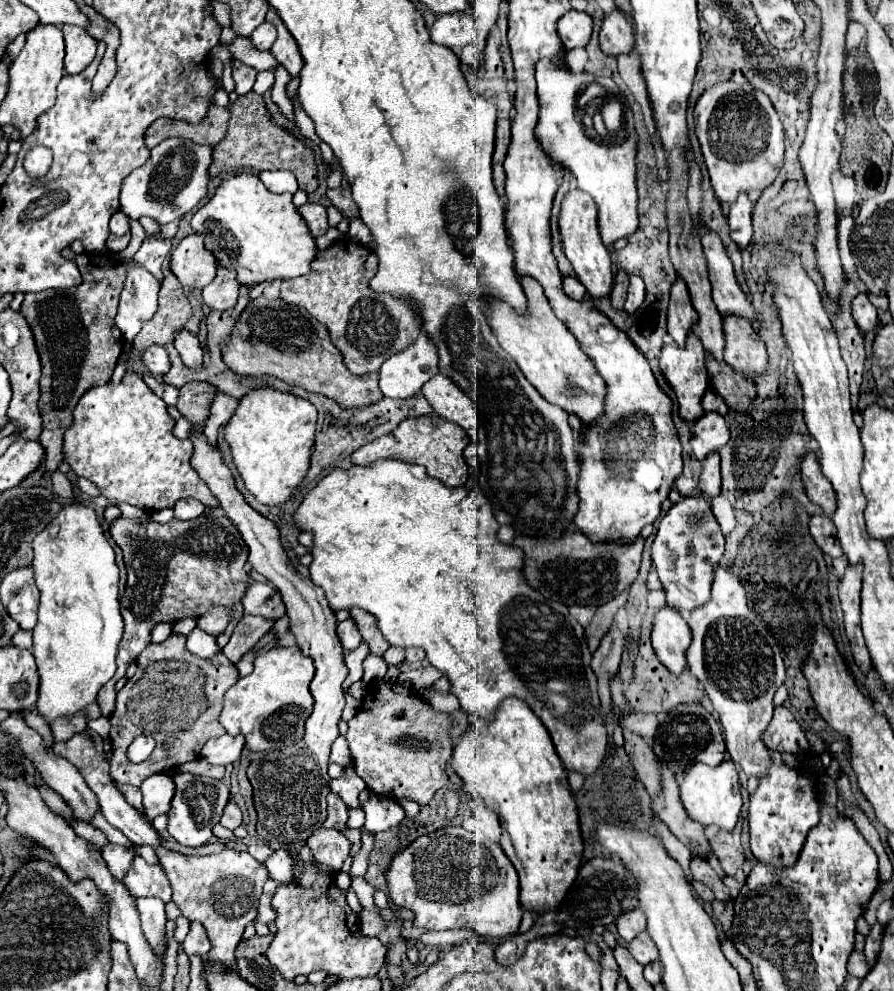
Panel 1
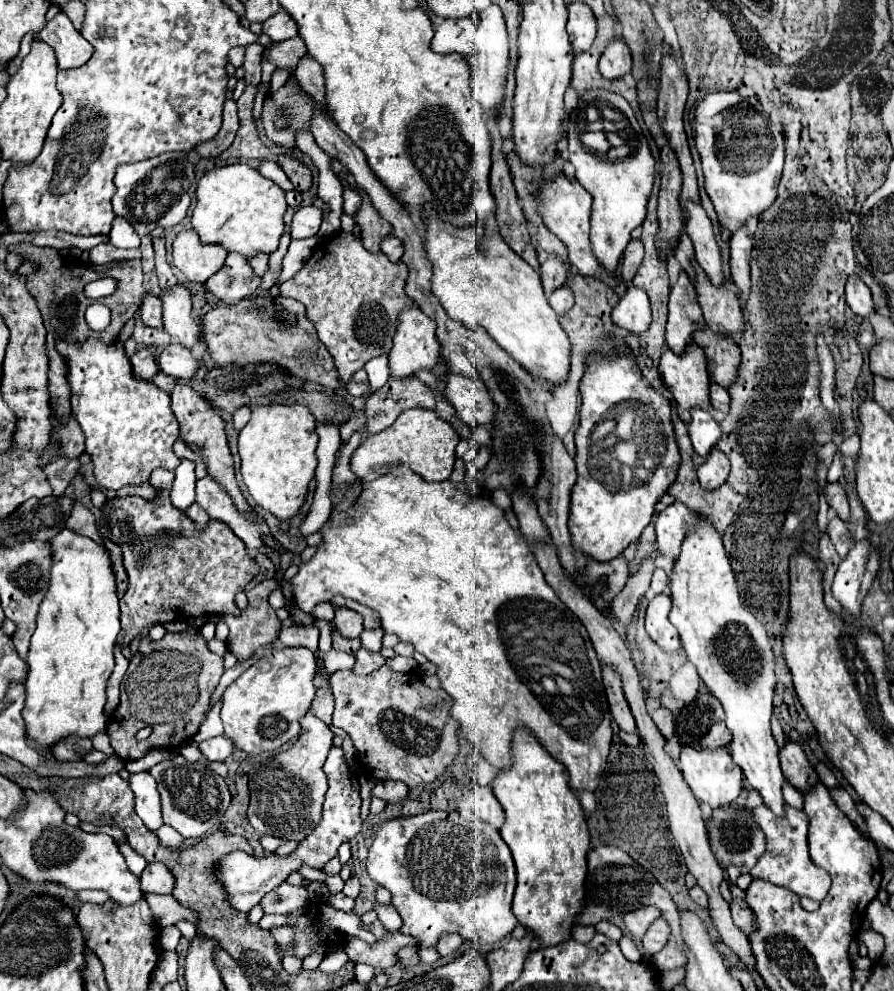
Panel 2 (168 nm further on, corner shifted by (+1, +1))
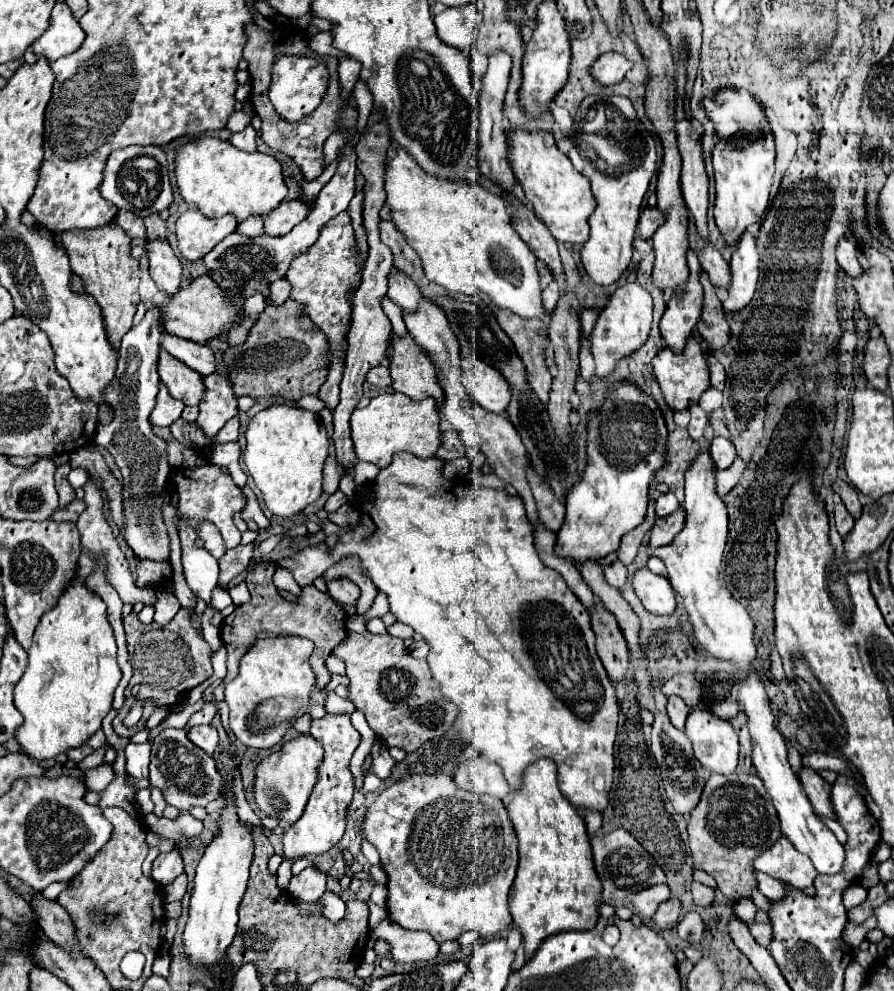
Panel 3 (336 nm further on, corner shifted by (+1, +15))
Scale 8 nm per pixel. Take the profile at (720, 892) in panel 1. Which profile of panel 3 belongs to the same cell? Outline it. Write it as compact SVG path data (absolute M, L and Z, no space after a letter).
M757 909L755 919L747 927L749 927L751 935L759 941L759 945L769 947L769 941L771 941L771 923L769 923L769 917L767 917L765 911Z

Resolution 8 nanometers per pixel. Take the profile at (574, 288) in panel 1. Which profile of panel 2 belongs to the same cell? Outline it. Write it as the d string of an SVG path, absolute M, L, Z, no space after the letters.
M567 285L559 287L551 297L549 297L549 303L551 307L557 311L557 313L567 313L571 307L573 307L573 293Z

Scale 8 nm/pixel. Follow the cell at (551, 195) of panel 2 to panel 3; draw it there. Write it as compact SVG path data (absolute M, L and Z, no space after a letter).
M507 127L507 135L513 145L513 151L509 153L513 173L517 175L527 201L533 205L533 211L537 211L557 241L583 245L589 239L587 217L595 209L589 181L577 173L569 157L557 149L551 131L525 131Z

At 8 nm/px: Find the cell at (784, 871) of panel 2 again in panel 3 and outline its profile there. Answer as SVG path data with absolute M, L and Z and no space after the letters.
M781 835L773 847L763 851L753 861L753 867L797 889L813 885L817 877L817 871L809 861L809 857L799 853L785 835Z

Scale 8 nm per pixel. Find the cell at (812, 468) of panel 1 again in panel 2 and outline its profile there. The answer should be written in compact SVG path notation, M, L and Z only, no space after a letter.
M831 483L825 487L827 503L837 511L837 515L847 523L849 521L849 499L845 493L845 487L841 483Z

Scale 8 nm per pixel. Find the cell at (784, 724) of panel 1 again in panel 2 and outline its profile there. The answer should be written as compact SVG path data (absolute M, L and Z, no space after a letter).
M787 739L787 745L781 749L781 769L785 779L801 793L813 789L813 783L819 783L815 769L809 765L803 749Z

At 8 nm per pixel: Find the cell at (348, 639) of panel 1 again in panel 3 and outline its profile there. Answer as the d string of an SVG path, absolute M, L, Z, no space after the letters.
M329 581L327 583L327 591L331 595L331 599L343 607L343 605L355 605L359 599L359 589L351 583L351 581Z

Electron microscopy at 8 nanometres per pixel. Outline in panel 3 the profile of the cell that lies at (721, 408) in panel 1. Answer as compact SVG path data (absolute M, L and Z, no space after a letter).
M713 363L711 365L711 387L723 391L725 387L725 371L721 367L721 363Z

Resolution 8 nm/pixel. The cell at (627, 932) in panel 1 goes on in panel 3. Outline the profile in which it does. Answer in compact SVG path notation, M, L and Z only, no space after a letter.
M667 885L647 887L647 889L643 889L641 893L635 893L635 895L633 895L635 913L637 913L641 919L651 919L653 913L657 911L659 903L667 901L669 897L671 897L671 893L669 893L669 887L667 887Z

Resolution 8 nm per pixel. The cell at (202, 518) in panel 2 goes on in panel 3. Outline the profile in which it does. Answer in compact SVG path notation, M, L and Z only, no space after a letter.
M203 519L201 525L197 525L197 537L203 541L205 549L207 549L215 559L219 559L219 557L223 555L223 551L225 551L223 537L221 537L219 529L217 529L213 523L209 523L209 521Z

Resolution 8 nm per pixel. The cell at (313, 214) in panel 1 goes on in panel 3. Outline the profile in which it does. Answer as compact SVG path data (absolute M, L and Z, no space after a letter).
M293 199L293 201L283 201L269 217L265 217L265 233L273 237L283 237L287 235L295 225L299 225L307 215L309 215L311 203Z

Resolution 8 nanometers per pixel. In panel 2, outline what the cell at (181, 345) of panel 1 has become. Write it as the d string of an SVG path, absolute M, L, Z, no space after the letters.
M181 285L163 289L163 323L169 335L175 335L177 341L185 347L193 347L199 341L199 325L191 315L191 293Z

